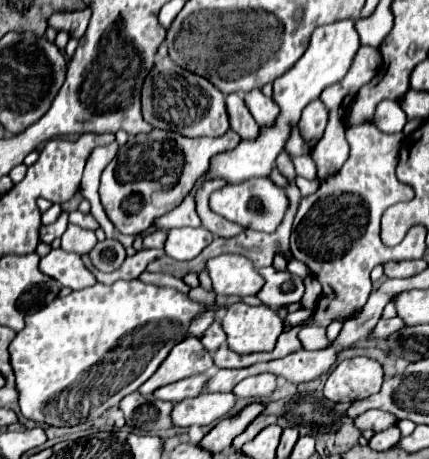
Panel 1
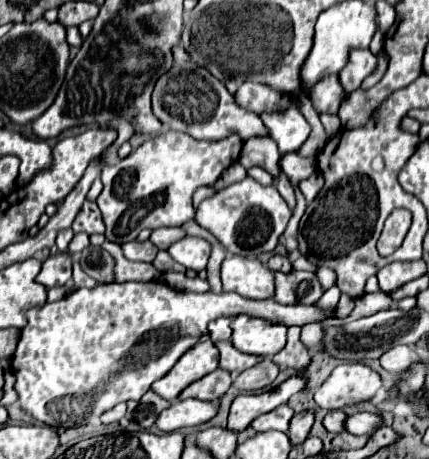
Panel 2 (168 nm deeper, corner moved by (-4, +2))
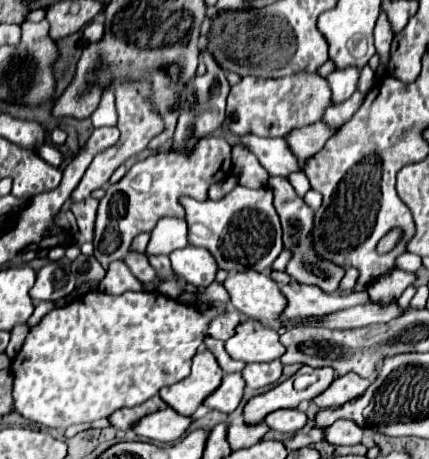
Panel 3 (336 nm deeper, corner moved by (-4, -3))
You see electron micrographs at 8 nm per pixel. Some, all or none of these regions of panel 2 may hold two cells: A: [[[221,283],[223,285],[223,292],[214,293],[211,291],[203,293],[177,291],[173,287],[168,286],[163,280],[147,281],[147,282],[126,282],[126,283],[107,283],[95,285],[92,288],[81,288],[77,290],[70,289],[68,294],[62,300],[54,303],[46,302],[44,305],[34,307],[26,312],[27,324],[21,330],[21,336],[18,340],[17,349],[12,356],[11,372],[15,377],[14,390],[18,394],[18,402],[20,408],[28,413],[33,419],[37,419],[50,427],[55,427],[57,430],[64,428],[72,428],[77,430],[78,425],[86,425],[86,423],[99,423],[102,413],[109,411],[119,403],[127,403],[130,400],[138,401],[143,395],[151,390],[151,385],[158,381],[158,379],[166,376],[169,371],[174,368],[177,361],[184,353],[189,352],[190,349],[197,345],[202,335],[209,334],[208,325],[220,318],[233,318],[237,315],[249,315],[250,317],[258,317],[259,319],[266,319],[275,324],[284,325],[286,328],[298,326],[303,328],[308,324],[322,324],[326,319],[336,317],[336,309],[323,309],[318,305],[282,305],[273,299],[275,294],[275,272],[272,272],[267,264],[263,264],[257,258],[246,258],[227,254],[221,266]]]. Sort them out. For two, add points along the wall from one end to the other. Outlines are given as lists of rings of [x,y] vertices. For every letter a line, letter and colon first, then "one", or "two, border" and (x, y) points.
A: two, border (223, 292), (233, 291), (250, 299), (272, 298)

